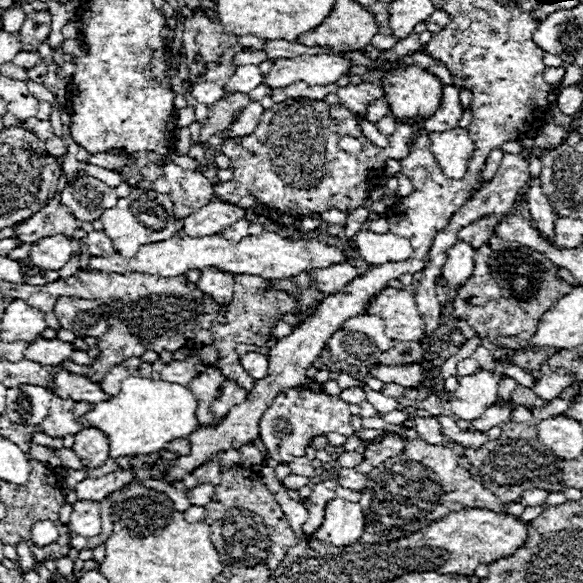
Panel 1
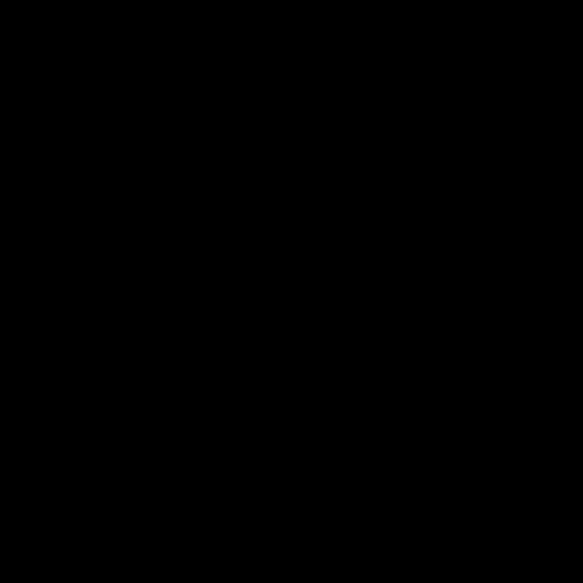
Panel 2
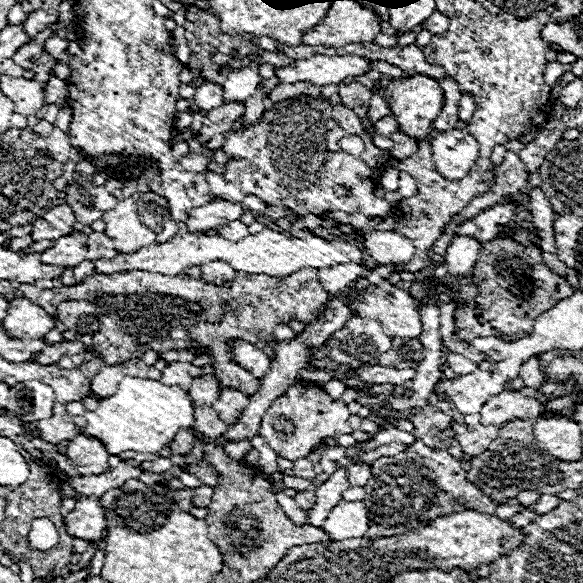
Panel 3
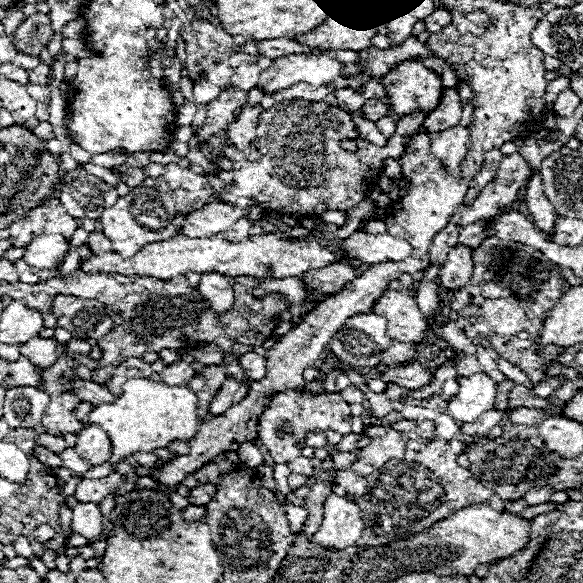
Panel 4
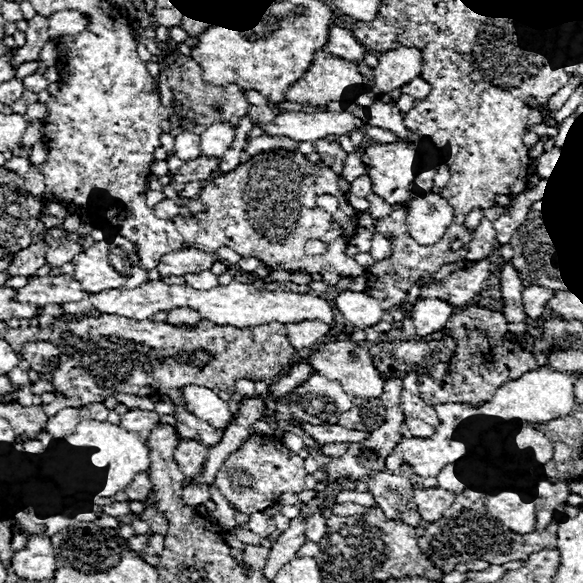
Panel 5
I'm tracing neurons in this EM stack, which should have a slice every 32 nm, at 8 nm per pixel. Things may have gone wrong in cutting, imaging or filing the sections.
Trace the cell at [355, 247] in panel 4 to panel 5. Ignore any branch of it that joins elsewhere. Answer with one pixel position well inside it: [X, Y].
[357, 308]

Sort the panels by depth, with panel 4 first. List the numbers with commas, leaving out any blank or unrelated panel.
4, 1, 3, 5

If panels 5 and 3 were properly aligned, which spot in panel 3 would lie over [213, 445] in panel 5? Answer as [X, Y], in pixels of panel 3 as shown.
[255, 394]

